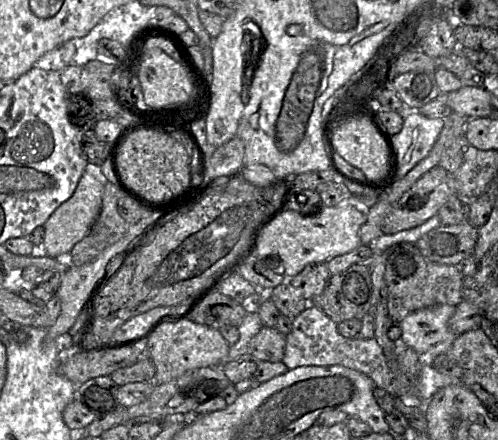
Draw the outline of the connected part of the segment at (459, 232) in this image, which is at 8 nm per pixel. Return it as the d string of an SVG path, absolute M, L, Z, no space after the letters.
M467 221L454 225L440 225L416 241L422 255L440 264L459 265L472 254L479 227Z

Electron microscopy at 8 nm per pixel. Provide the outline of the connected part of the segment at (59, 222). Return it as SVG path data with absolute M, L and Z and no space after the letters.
M84 172L73 195L62 203L44 224L45 236L42 252L50 257L68 255L72 248L90 231L96 221L101 205L104 184L94 176Z

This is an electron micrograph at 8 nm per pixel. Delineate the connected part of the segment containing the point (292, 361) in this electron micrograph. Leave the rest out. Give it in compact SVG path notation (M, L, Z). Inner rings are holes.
M313 304L292 319L292 329L286 334L285 352L282 362L289 370L301 366L341 365L371 378L377 388L389 391L391 371L383 350L372 338L347 338L337 330L337 323Z

